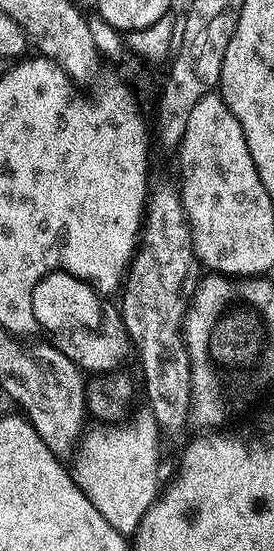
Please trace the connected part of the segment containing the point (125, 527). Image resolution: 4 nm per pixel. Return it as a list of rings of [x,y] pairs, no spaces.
[[[142,407],[137,413],[125,423],[106,423],[101,427],[85,434],[81,440],[80,450],[77,452],[78,467],[74,469],[74,482],[84,491],[84,495],[120,531],[123,535],[133,535],[138,531],[138,524],[144,519],[148,507],[157,501],[160,496],[160,485],[158,489],[158,420],[150,414],[149,408]]]

